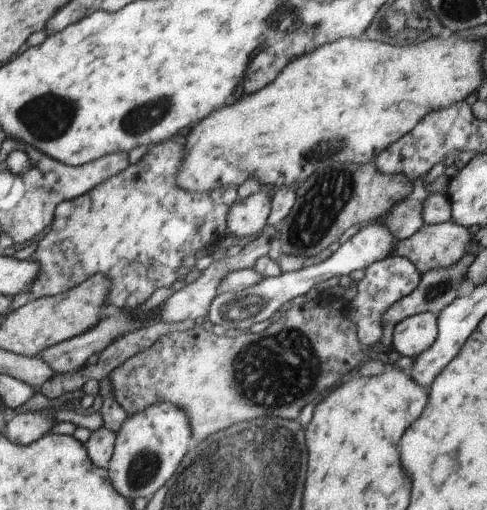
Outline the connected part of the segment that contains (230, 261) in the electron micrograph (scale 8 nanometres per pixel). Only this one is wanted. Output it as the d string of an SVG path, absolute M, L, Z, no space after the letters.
M267 224L264 230L265 232L261 237L243 247L237 255L234 255L233 257L224 256L212 263L200 276L192 276L188 279L188 285L180 288L179 291L172 293L172 296L167 298L167 302L164 302L161 306L160 310L157 312L159 318L167 323L179 323L180 321L190 319L195 320L196 318L200 318L200 316L206 317L212 301L217 296L216 292L219 282L231 272L242 269L252 269L256 260L258 260L260 256L267 254L270 244L278 232L278 227L271 227Z

